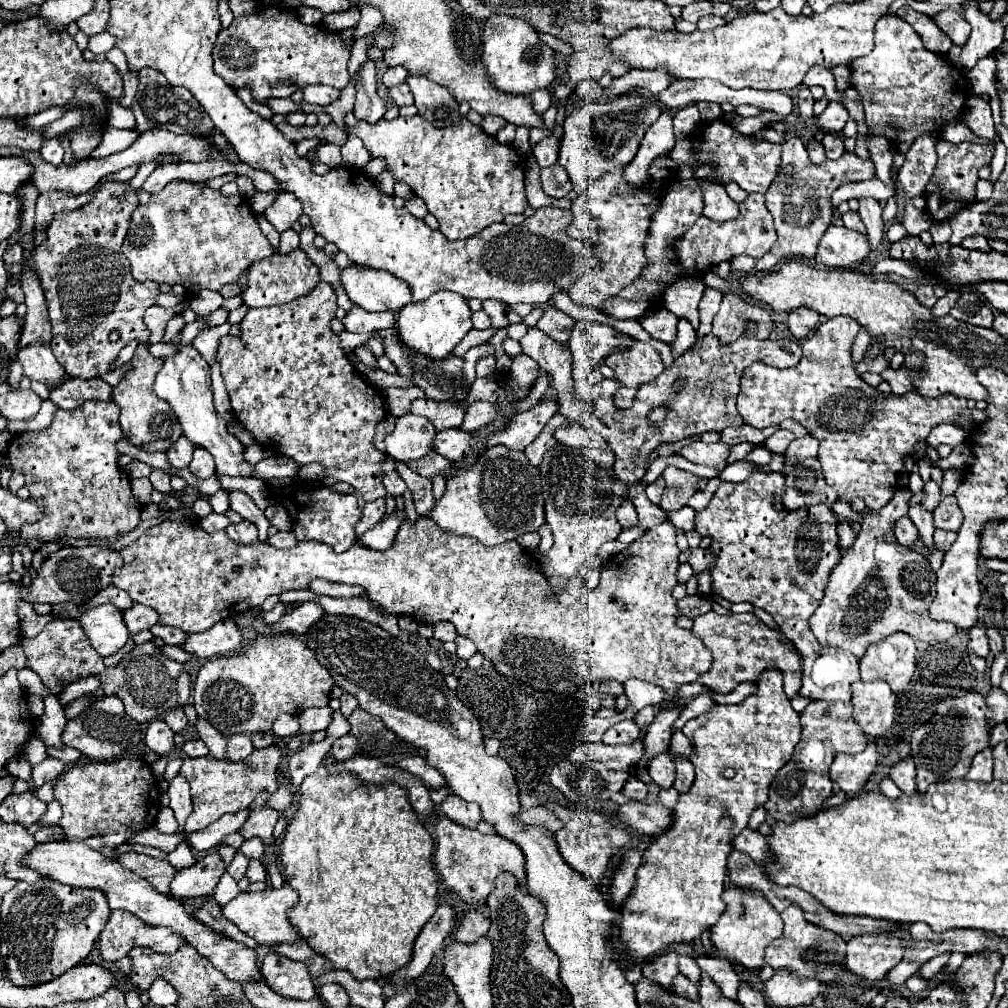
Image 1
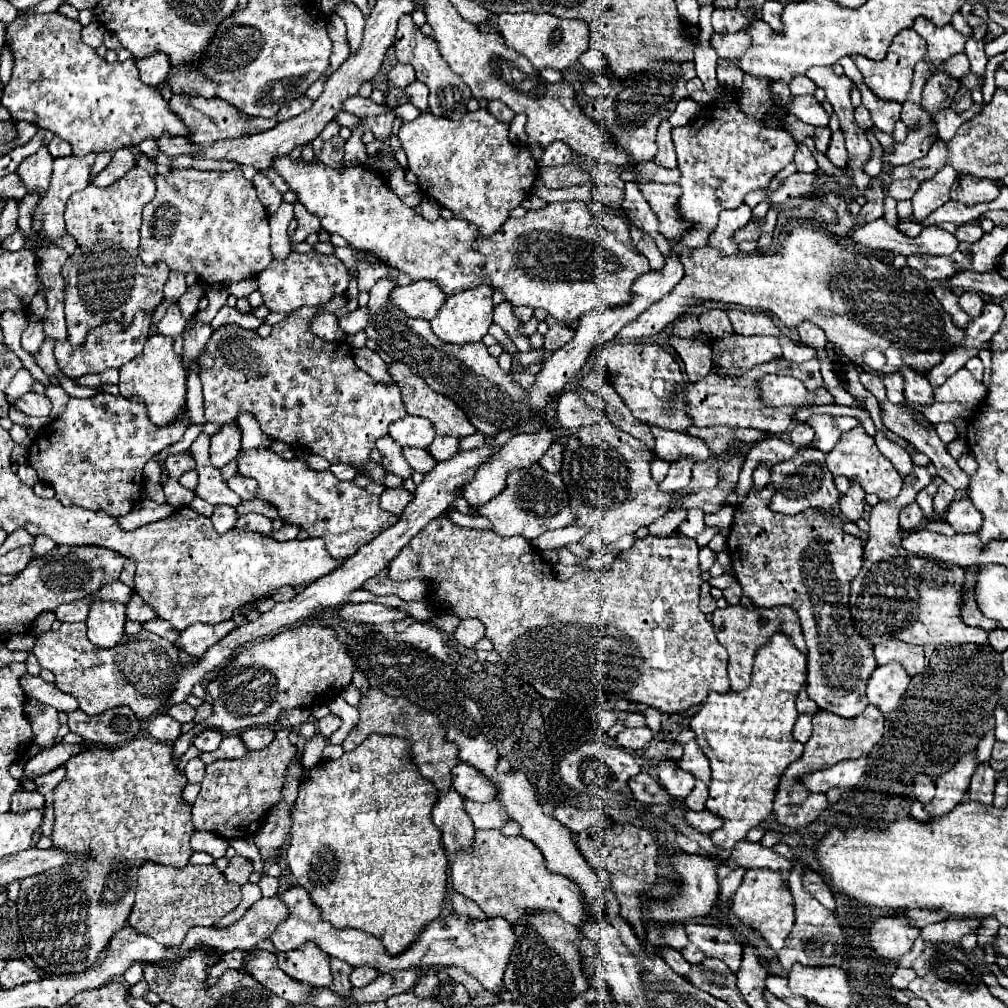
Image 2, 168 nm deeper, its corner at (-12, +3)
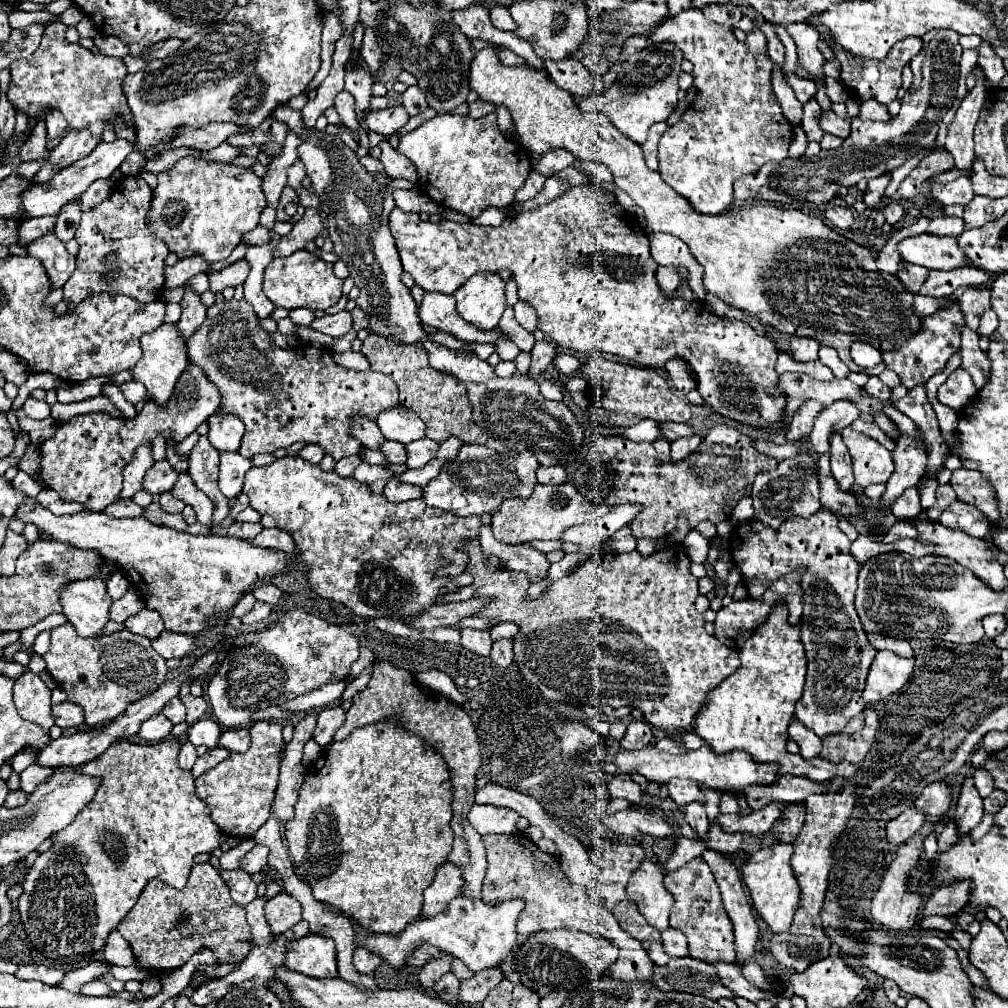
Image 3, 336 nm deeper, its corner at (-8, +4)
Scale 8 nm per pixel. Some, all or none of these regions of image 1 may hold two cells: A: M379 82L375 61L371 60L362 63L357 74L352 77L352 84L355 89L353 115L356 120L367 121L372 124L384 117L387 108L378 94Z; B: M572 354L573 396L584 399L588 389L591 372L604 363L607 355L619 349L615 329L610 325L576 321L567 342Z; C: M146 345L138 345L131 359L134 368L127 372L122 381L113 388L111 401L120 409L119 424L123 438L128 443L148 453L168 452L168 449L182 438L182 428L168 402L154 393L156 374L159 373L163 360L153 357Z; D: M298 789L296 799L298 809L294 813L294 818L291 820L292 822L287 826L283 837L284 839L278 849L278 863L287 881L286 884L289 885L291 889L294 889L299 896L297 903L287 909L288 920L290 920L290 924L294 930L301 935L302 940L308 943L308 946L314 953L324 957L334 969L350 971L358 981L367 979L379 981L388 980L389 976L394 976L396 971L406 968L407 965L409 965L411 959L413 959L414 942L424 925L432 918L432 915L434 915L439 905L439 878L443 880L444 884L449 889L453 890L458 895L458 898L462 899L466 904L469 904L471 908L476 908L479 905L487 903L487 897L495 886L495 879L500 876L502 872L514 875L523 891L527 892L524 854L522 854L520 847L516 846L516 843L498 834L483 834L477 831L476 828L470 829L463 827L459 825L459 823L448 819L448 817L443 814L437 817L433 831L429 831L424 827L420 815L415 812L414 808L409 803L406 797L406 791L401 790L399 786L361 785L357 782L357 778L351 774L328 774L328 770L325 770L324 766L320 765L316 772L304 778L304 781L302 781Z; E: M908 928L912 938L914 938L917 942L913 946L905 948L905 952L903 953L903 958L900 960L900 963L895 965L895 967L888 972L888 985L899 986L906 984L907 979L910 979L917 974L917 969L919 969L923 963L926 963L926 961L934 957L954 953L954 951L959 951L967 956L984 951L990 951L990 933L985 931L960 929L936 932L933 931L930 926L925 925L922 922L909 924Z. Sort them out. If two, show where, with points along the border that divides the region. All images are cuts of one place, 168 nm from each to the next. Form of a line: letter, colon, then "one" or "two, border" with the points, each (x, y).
A: one
B: one
C: one
D: two, border (432, 831), (431, 835), (434, 841), (432, 867), (439, 877)
E: one

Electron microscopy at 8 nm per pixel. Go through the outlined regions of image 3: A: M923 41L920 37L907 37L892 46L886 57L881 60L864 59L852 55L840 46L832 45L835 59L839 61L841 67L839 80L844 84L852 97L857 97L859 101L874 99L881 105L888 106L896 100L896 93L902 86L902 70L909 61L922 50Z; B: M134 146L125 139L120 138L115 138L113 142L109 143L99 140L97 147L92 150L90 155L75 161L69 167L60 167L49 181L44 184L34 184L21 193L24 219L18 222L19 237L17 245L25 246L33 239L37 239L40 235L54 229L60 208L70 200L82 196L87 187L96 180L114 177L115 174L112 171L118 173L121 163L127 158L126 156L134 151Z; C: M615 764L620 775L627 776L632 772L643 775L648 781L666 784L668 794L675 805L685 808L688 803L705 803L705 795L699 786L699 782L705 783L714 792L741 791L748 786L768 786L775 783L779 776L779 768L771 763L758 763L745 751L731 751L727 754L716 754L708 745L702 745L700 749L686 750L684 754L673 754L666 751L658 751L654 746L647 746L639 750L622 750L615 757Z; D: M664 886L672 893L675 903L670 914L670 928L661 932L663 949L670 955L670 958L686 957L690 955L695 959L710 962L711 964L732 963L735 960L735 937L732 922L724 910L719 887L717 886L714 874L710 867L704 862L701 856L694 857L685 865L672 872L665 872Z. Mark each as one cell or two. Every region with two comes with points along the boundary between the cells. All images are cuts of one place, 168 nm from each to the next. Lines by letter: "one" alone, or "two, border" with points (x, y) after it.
A: one
B: two, border (56, 216), (47, 215), (24, 218)
C: two, border (698, 782), (692, 781), (689, 778), (675, 777), (666, 784)
D: two, border (671, 928), (676, 928), (684, 935), (689, 954)

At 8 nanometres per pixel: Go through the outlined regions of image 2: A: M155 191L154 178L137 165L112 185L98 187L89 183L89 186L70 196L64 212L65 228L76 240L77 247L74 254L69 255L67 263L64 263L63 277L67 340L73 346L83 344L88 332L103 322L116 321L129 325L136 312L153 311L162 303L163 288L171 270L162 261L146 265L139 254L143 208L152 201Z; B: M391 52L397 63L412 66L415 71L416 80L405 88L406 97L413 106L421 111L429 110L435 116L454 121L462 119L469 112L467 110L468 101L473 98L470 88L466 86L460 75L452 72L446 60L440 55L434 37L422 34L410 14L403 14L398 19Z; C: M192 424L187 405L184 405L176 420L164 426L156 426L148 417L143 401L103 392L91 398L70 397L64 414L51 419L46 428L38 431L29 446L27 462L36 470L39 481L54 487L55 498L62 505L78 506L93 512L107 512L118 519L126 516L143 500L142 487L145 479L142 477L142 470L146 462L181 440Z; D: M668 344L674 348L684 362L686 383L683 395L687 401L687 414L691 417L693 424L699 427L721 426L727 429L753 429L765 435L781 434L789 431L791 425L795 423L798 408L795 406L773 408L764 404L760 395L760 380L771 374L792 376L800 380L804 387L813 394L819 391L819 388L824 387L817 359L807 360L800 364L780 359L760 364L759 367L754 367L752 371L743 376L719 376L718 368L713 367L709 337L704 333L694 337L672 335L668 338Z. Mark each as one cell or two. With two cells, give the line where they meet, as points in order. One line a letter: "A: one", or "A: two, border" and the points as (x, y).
A: one
B: two, border (416, 79), (427, 87), (428, 109)
C: one
D: two, border (713, 367), (705, 376), (693, 383), (686, 382)

